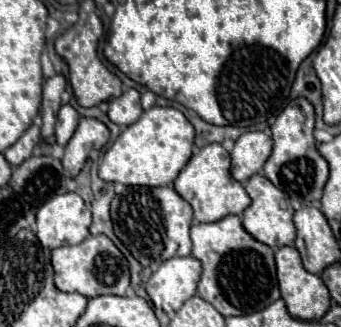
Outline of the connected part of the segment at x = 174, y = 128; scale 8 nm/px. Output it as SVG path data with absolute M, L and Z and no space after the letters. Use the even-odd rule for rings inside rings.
M152 107L144 111L136 123L128 125L114 145L104 153L98 175L104 181L122 185L172 185L176 175L193 155L194 138L195 129L182 111L174 107Z

